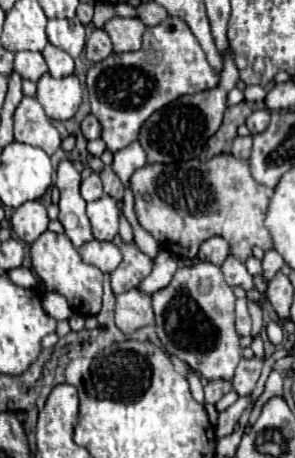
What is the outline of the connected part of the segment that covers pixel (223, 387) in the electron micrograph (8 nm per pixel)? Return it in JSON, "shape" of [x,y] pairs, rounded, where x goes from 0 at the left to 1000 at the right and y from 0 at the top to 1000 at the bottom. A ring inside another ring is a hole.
{"shape":[[[725,830],[725,834],[705,834],[692,843],[692,860],[698,860],[698,878],[712,882],[732,882],[759,860],[773,860],[786,847],[786,834],[780,830]]]}

